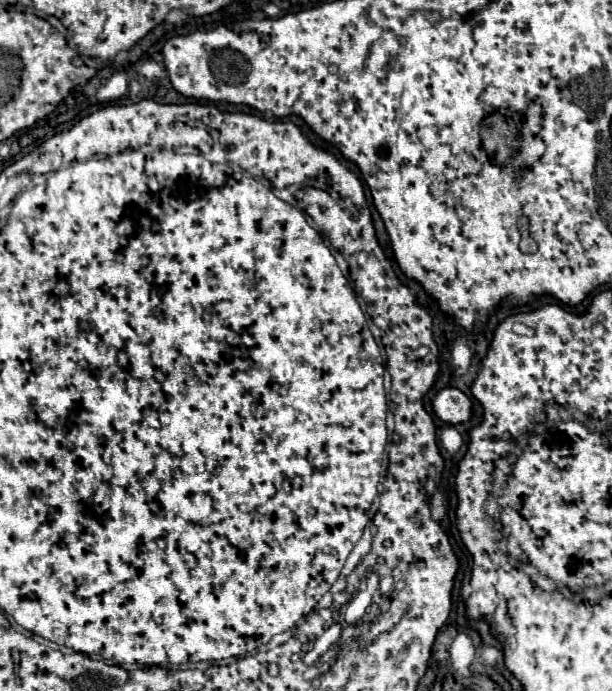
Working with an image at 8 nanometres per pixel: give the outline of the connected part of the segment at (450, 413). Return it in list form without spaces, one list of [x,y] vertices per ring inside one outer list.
[[[458,388],[440,390],[432,400],[432,408],[442,422],[452,424],[452,426],[468,422],[474,412],[470,398]]]

